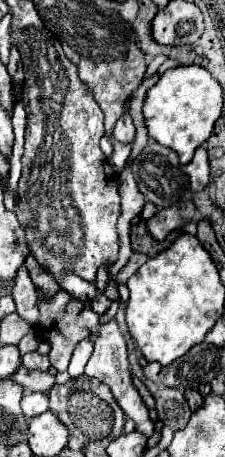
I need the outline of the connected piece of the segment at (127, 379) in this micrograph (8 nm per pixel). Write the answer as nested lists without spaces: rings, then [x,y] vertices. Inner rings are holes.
[[[37,289],[37,307],[39,307],[39,321],[35,325],[35,329],[39,331],[41,339],[49,343],[49,361],[57,371],[67,371],[69,359],[73,349],[85,339],[93,343],[93,355],[87,363],[87,375],[95,377],[99,381],[103,381],[105,385],[109,385],[115,401],[119,403],[119,407],[123,409],[123,413],[135,421],[135,429],[141,431],[143,435],[151,437],[153,435],[153,421],[149,419],[149,409],[145,407],[139,391],[133,385],[133,377],[129,371],[129,361],[127,361],[127,345],[125,339],[117,327],[115,319],[109,319],[105,323],[101,323],[101,315],[97,315],[91,309],[91,303],[83,303],[79,299],[75,299],[71,293],[59,289],[53,297],[47,297],[41,289]],[[45,323],[47,323],[47,333],[45,333]]]

